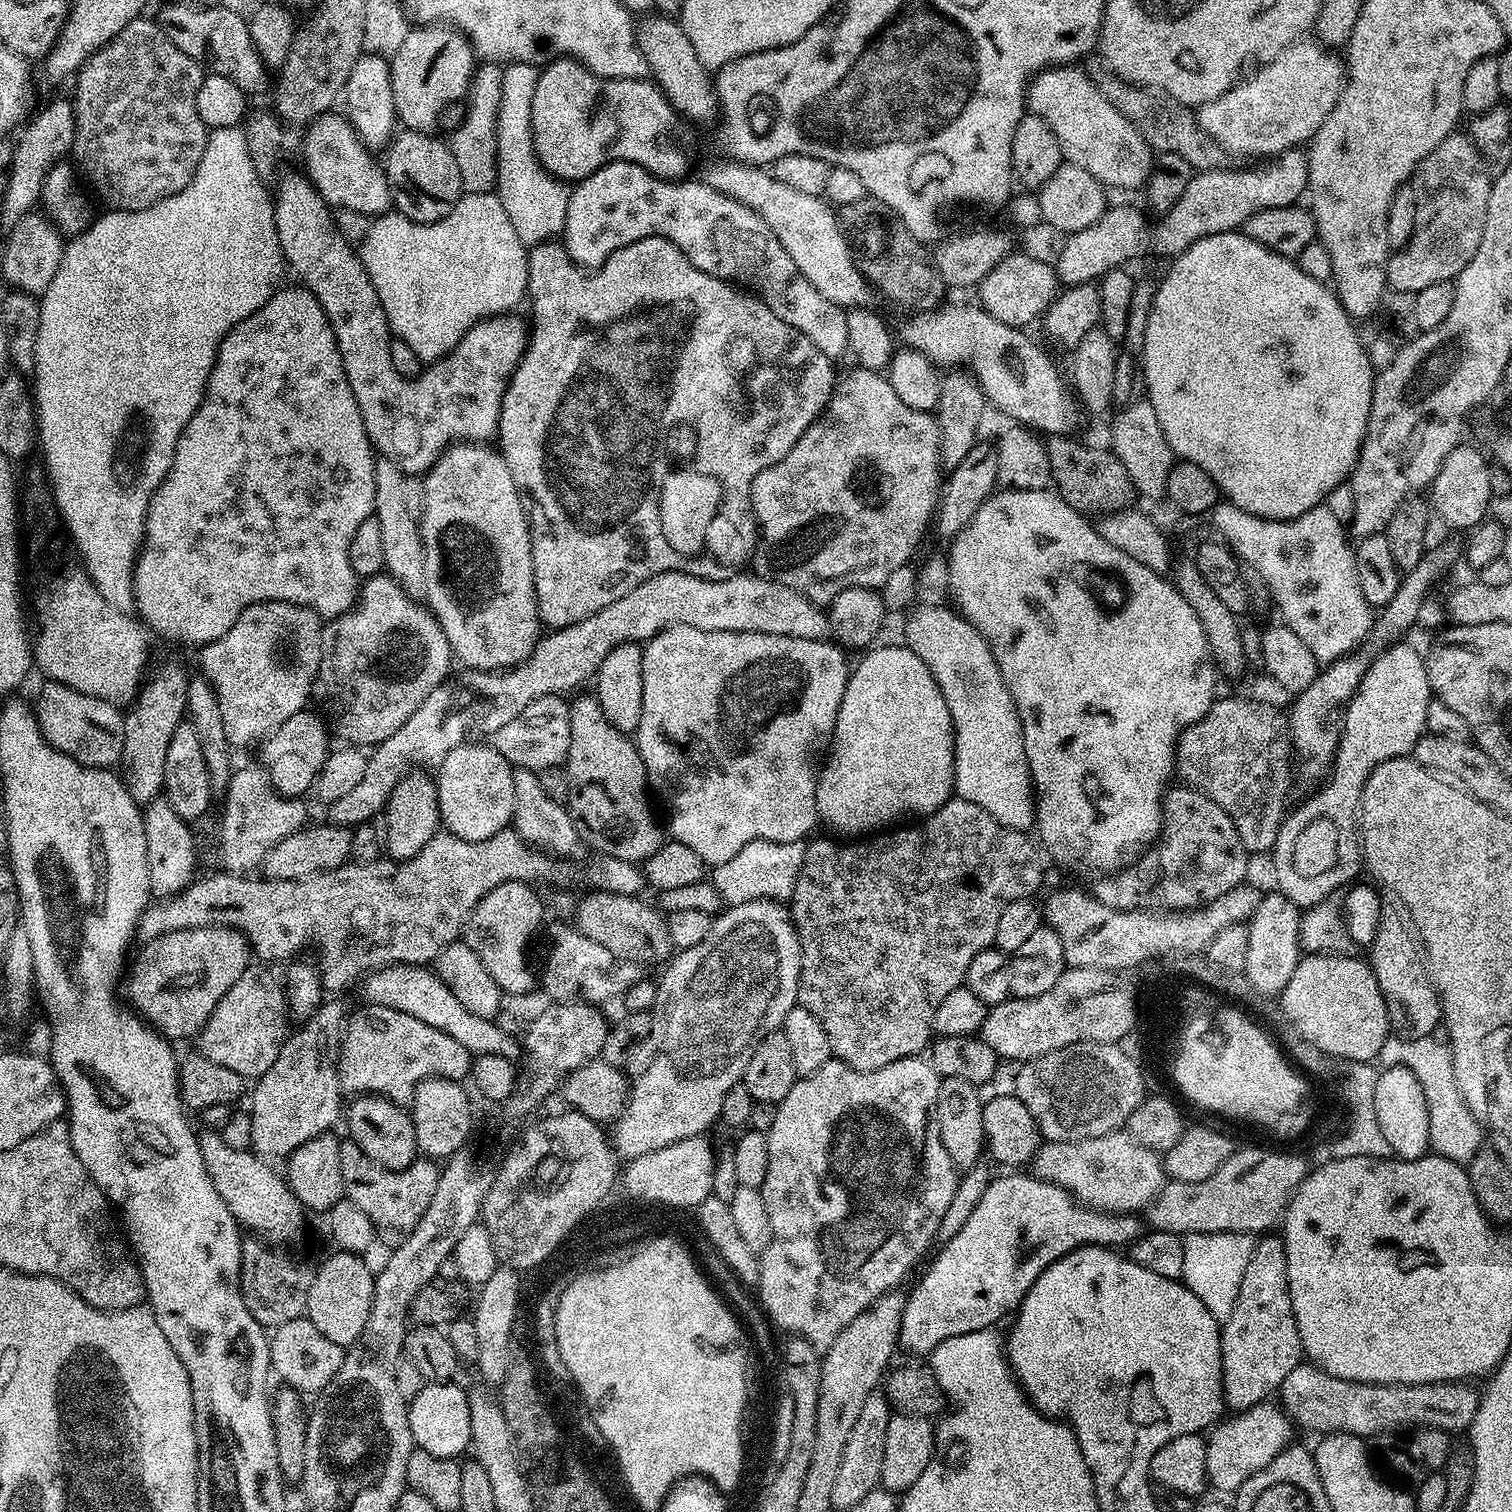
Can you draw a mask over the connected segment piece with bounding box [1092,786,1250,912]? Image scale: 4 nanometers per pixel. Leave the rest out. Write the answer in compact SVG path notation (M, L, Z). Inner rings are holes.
M1187 786L1169 787L1162 801L1162 829L1152 847L1141 853L1136 861L1119 870L1099 877L1093 895L1103 904L1120 906L1124 912L1137 908L1140 898L1147 900L1145 907L1150 910L1187 910L1202 908L1222 898L1226 890L1234 890L1245 883L1248 877L1250 854L1242 846L1242 838L1234 822L1209 796L1203 796L1196 789Z

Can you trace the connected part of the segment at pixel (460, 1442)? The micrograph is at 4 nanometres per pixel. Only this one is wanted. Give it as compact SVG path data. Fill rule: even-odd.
M456 1382L425 1383L422 1391L408 1404L408 1425L415 1447L438 1454L438 1458L463 1457L463 1452L467 1453L472 1443L468 1392L460 1389Z

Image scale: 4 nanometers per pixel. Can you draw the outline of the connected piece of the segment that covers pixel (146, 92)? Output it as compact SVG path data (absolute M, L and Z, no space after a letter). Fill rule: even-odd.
M144 19L131 20L125 28L118 30L118 34L113 40L106 42L106 46L98 49L83 64L74 77L76 96L71 97L74 118L76 119L76 133L74 134L71 151L71 155L76 156L76 160L74 159L75 167L83 179L84 176L88 179L89 186L108 203L107 207L109 209L122 212L146 210L150 206L154 206L154 202L162 202L162 198L170 198L174 194L178 194L178 190L186 187L190 178L194 178L194 170L198 170L198 162L202 162L202 154L206 150L206 142L210 131L202 122L202 118L198 118L198 86L202 86L206 75L205 69L194 58L182 54L182 50L178 50L178 46L174 46L174 42L170 42L170 38L166 38L166 34L160 29L160 25L155 19Z

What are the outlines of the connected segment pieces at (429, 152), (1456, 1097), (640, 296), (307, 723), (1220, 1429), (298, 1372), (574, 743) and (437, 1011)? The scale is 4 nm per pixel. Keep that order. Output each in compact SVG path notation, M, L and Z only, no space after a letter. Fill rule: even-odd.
M400 130L387 145L387 152L388 161L385 159L382 167L388 173L395 211L414 222L429 224L446 218L454 210L464 188L454 154L444 140L440 141L432 132Z
M1392 1034L1382 1046L1378 1060L1384 1066L1408 1067L1417 1076L1422 1086L1422 1093L1426 1094L1426 1106L1430 1118L1429 1149L1435 1155L1453 1160L1456 1164L1467 1165L1485 1143L1486 1133L1481 1120L1472 1113L1470 1106L1466 1106L1458 1090L1451 1047L1432 1041L1429 1035L1406 1040L1399 1034Z
M647 236L638 242L630 242L630 246L614 250L604 265L591 274L579 264L563 263L529 263L527 295L530 300L532 296L532 320L530 316L528 348L502 398L498 433L499 451L506 466L510 466L510 474L526 501L528 532L532 536L536 605L541 621L552 630L577 624L598 614L598 610L610 606L610 602L618 602L618 598L630 594L634 586L646 582L651 576L677 571L676 552L664 544L662 529L660 524L656 524L656 488L660 488L660 476L664 476L664 468L668 468L668 460L672 460L672 456L680 456L680 460L696 464L696 468L700 468L700 472L708 472L708 476L716 476L714 466L718 464L718 456L734 458L734 466L738 462L738 472L744 470L744 478L748 478L748 474L762 474L766 466L774 466L778 458L786 458L786 454L790 454L790 446L802 438L806 429L823 412L837 378L837 373L832 372L833 361L822 354L822 350L818 350L806 334L782 322L778 314L768 316L768 340L760 340L756 332L748 332L748 316L744 316L744 312L748 312L748 308L744 308L748 300L732 296L733 285L728 281L714 277L708 280L710 274L698 270L698 266L694 266L694 262L690 262L690 258L686 258L686 254L682 254L682 250L666 238Z
M305 708L288 718L277 732L261 741L258 748L261 765L280 795L300 798L315 785L317 774L321 772L330 751L328 732L323 722L323 717L317 711L311 712L311 709Z
M1276 1402L1255 1404L1245 1412L1235 1413L1233 1420L1224 1420L1206 1436L1206 1474L1208 1483L1220 1492L1239 1493L1247 1480L1262 1470L1283 1448L1293 1443L1293 1421Z
M301 1318L294 1322L286 1322L274 1329L268 1345L270 1358L272 1359L271 1371L281 1381L281 1385L293 1388L301 1394L318 1394L338 1374L338 1370L344 1361L345 1345L338 1342L330 1342L318 1326L307 1318Z
M595 695L580 696L570 704L570 750L568 751L568 759L566 761L568 777L570 778L570 794L568 795L567 809L572 816L572 821L576 827L576 833L580 836L581 841L585 845L589 844L592 848L597 848L597 853L613 856L614 858L622 858L622 862L630 862L631 864L640 864L649 860L663 844L666 843L666 832L660 829L660 824L656 821L656 816L652 813L652 804L648 801L650 797L650 785L648 775L646 774L646 766L640 757L640 751L636 749L635 739L629 733L618 730L614 726L610 726L610 718L606 718L606 714L602 714L602 706L596 701Z
M392 964L389 968L379 968L363 981L364 996L369 1005L386 1006L390 1010L402 1010L418 1022L426 1022L426 1026L434 1026L434 1030L442 1030L442 1034L450 1034L457 1042L462 1042L473 1057L482 1054L502 1054L502 1058L513 1062L522 1056L522 1044L515 1040L512 1032L502 1030L496 1020L478 1018L478 1014L470 1014L458 998L454 998L454 990L442 982L431 967L423 964Z

